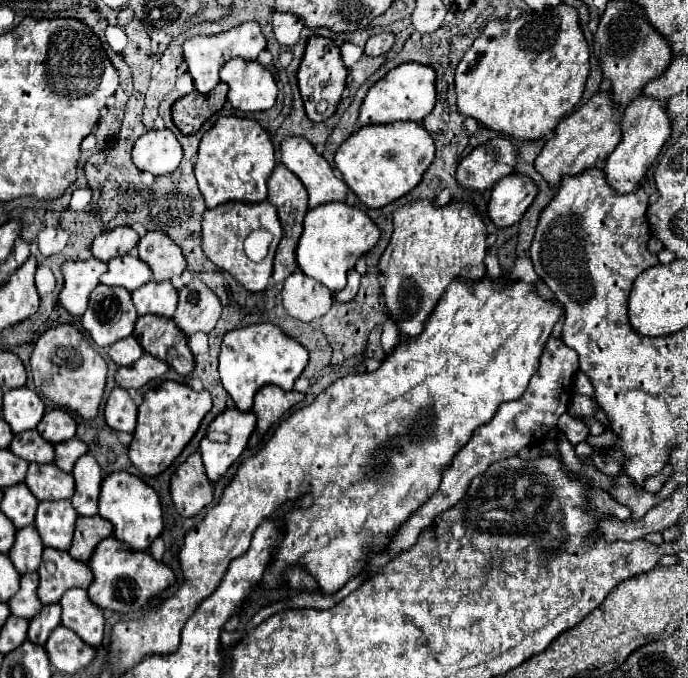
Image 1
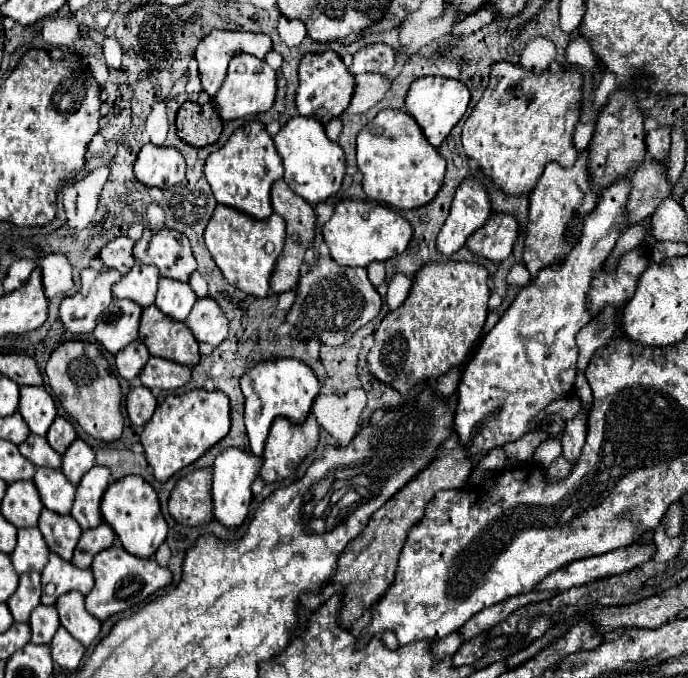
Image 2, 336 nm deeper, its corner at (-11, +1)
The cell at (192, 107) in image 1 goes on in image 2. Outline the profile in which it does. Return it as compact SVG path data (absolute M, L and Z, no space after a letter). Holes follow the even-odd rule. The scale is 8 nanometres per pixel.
M184 102L178 110L176 128L178 128L178 136L184 142L200 148L206 144L214 144L220 138L222 120L216 112L214 102L208 104Z

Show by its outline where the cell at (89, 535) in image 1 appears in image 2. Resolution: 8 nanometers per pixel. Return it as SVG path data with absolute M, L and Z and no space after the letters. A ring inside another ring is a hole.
M102 522L102 524L96 526L96 528L84 530L82 536L80 536L80 540L78 540L78 546L76 546L76 550L74 550L72 562L74 562L78 568L90 568L94 556L96 556L100 550L112 546L114 542L116 542L116 534L112 532L112 528L110 528L106 522Z

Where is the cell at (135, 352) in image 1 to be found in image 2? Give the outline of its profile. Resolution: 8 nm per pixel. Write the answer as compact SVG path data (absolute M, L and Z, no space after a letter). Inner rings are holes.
M134 340L132 344L128 344L124 350L120 350L116 354L118 374L126 380L136 378L140 374L140 370L144 368L144 364L148 362L148 358L150 358L150 352L142 344L142 340Z

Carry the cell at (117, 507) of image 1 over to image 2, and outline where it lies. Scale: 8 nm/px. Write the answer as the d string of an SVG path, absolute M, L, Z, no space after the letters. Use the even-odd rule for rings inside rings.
M124 476L124 478L116 480L102 496L100 510L102 510L104 522L108 522L112 526L112 530L116 532L124 550L132 552L134 556L150 558L158 550L158 546L166 540L168 524L160 512L158 494L140 476Z

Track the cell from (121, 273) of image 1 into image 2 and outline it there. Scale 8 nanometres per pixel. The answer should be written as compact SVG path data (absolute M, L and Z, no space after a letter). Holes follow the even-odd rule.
M136 264L126 276L122 276L120 282L112 286L112 294L116 298L128 298L138 302L142 308L154 304L156 288L158 288L158 268Z

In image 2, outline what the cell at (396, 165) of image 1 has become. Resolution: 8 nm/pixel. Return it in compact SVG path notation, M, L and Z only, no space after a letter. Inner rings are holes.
M382 110L358 134L358 170L364 176L362 186L370 200L394 206L398 210L410 210L430 202L436 196L436 192L444 182L446 160L442 158L438 148L434 148L426 140L422 128L416 124L416 120L410 114L406 114L404 110Z

